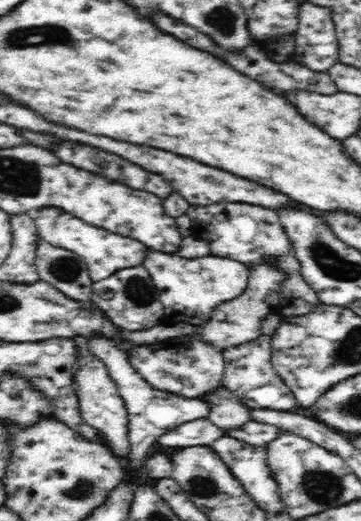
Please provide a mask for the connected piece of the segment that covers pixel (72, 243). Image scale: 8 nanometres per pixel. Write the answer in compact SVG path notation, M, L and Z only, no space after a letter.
M47 207L45 210L39 209L29 214L35 219L35 226L41 240L83 256L88 266L88 274L94 282L109 278L109 275L113 275L119 270L142 265L147 256L149 248L145 244L135 241L131 237L111 234L97 226L89 226L87 222L81 222L81 219L75 218L73 214L69 214L65 210L57 210L57 207Z

